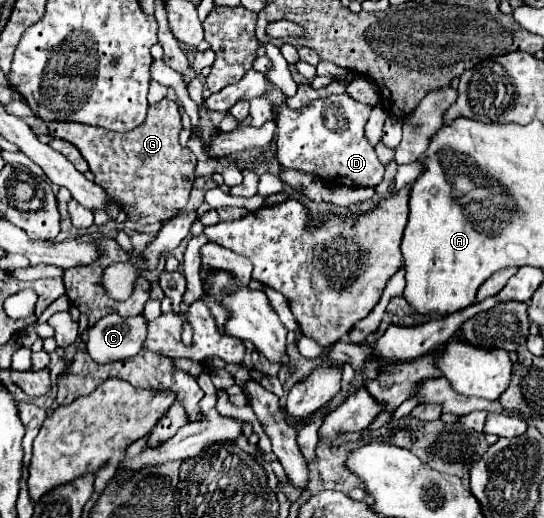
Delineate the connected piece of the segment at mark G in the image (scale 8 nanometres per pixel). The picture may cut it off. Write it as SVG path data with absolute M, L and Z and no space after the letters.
M163 98L161 102L151 104L145 122L127 134L115 134L111 130L77 122L47 122L47 128L55 138L77 147L94 174L94 182L111 194L111 198L127 202L129 220L137 224L157 224L173 218L187 206L193 190L197 158L189 148L179 144L181 116L173 100Z

